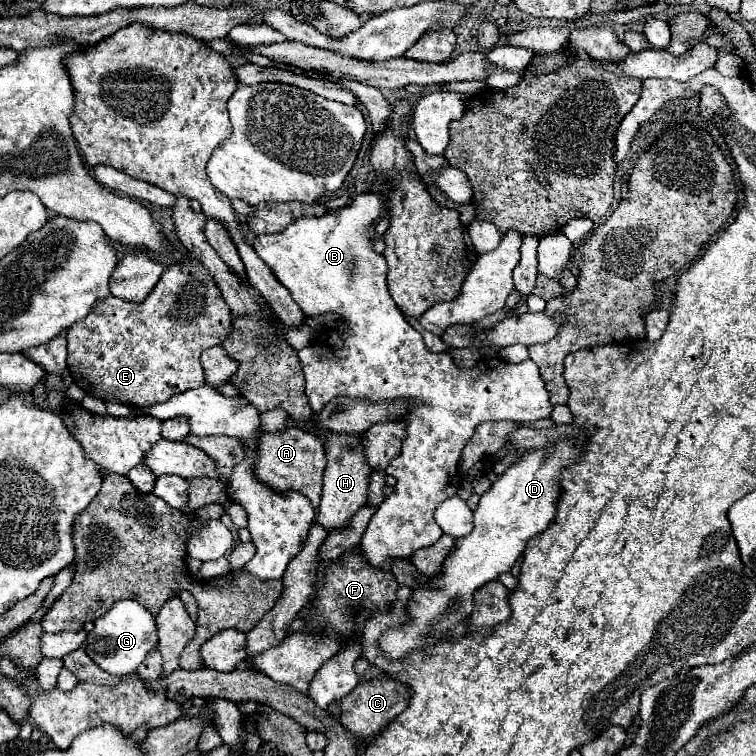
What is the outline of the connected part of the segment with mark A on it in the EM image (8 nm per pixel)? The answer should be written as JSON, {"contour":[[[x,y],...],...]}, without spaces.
{"contour":[[[286,428],[280,432],[264,432],[258,440],[258,458],[254,466],[254,476],[276,492],[300,492],[314,508],[318,508],[322,496],[322,476],[326,468],[326,456],[322,442],[316,434],[304,432],[300,428]]]}

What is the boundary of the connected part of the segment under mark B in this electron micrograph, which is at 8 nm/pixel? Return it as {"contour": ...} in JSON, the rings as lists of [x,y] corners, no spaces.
{"contour":[[[378,178],[378,182],[374,182],[374,186],[378,188],[378,192],[372,190],[372,188],[368,188],[368,190],[364,190],[360,196],[356,196],[346,208],[328,212],[328,214],[324,214],[322,218],[298,218],[296,222],[292,222],[292,224],[290,224],[284,232],[280,232],[280,234],[260,234],[260,236],[256,236],[252,248],[254,248],[254,252],[260,256],[260,260],[262,260],[266,266],[272,268],[276,280],[280,280],[280,284],[284,284],[284,288],[290,292],[290,296],[292,296],[294,302],[302,308],[302,312],[306,314],[306,317],[318,316],[318,314],[324,314],[324,312],[334,312],[334,314],[338,314],[339,321],[345,324],[345,329],[343,331],[336,328],[334,331],[321,333],[311,345],[309,344],[298,352],[298,358],[300,358],[300,364],[302,364],[302,370],[304,370],[304,376],[306,376],[306,396],[308,396],[308,402],[310,402],[310,406],[312,406],[314,412],[320,412],[320,410],[326,406],[326,402],[330,402],[330,400],[336,398],[336,396],[368,398],[368,400],[374,400],[374,402],[376,402],[376,400],[402,398],[402,396],[414,400],[414,404],[410,406],[408,414],[402,418],[404,422],[408,422],[408,428],[406,428],[406,434],[408,434],[408,436],[406,436],[406,440],[404,440],[404,444],[402,444],[402,452],[400,452],[400,456],[396,456],[396,458],[390,462],[390,466],[388,466],[388,470],[386,470],[390,476],[394,476],[394,478],[398,480],[396,492],[390,494],[390,496],[378,506],[378,510],[376,510],[376,514],[372,516],[370,526],[368,526],[368,530],[366,530],[362,542],[357,545],[358,548],[364,552],[364,555],[368,558],[368,562],[370,562],[372,566],[381,568],[388,558],[412,556],[416,550],[420,550],[420,548],[424,548],[424,546],[432,546],[432,544],[444,534],[444,532],[440,530],[440,526],[436,524],[436,520],[434,520],[434,510],[436,510],[436,506],[438,506],[440,502],[444,502],[446,498],[450,498],[458,492],[458,486],[460,486],[458,460],[460,460],[460,454],[462,454],[464,446],[466,446],[468,440],[474,436],[478,424],[482,424],[482,422],[486,422],[486,420],[512,420],[512,422],[518,422],[518,424],[528,424],[528,422],[532,424],[532,422],[536,422],[536,420],[550,418],[554,406],[552,406],[550,400],[548,400],[548,392],[546,392],[546,388],[544,388],[544,380],[540,378],[540,372],[538,372],[538,368],[536,368],[536,364],[534,364],[532,360],[524,360],[524,362],[520,362],[520,364],[510,364],[510,362],[504,362],[504,360],[500,360],[500,358],[486,358],[486,360],[478,362],[474,368],[460,370],[460,368],[456,368],[456,364],[452,362],[452,358],[450,358],[446,352],[442,352],[442,354],[432,354],[432,352],[424,346],[422,334],[420,334],[418,330],[414,330],[414,328],[404,320],[400,308],[396,306],[396,302],[392,300],[392,296],[390,296],[390,292],[388,292],[388,288],[386,288],[386,260],[384,260],[384,256],[372,252],[372,240],[370,240],[370,236],[368,236],[368,226],[370,226],[372,222],[376,222],[376,218],[380,216],[380,212],[382,212],[382,198],[384,198],[384,194],[386,194],[386,184],[380,182],[380,178]]]}

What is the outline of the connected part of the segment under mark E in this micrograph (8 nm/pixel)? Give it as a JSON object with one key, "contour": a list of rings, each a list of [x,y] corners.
{"contour":[[[190,254],[190,262],[168,266],[156,284],[154,292],[140,304],[108,296],[96,304],[90,314],[78,320],[68,328],[68,370],[74,382],[90,396],[96,396],[104,402],[122,402],[126,406],[150,408],[154,404],[170,400],[174,394],[198,388],[204,384],[204,370],[200,364],[200,354],[216,344],[222,344],[224,338],[232,332],[232,314],[224,304],[216,282],[210,272]]]}

